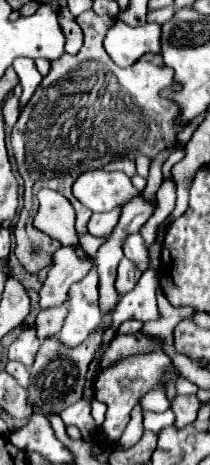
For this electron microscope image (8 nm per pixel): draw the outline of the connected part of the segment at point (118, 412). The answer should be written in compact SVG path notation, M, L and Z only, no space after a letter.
M151 353L151 357L129 357L127 361L119 361L119 365L113 365L111 369L99 371L99 375L95 379L95 395L97 395L97 401L107 405L107 415L105 415L103 427L97 433L97 439L107 443L107 445L113 445L121 437L123 429L127 427L131 409L141 401L141 397L145 393L149 393L159 381L163 381L165 373L173 373L175 375L167 383L167 397L173 401L175 395L177 395L177 389L175 389L177 369L173 367L171 357L167 353Z

